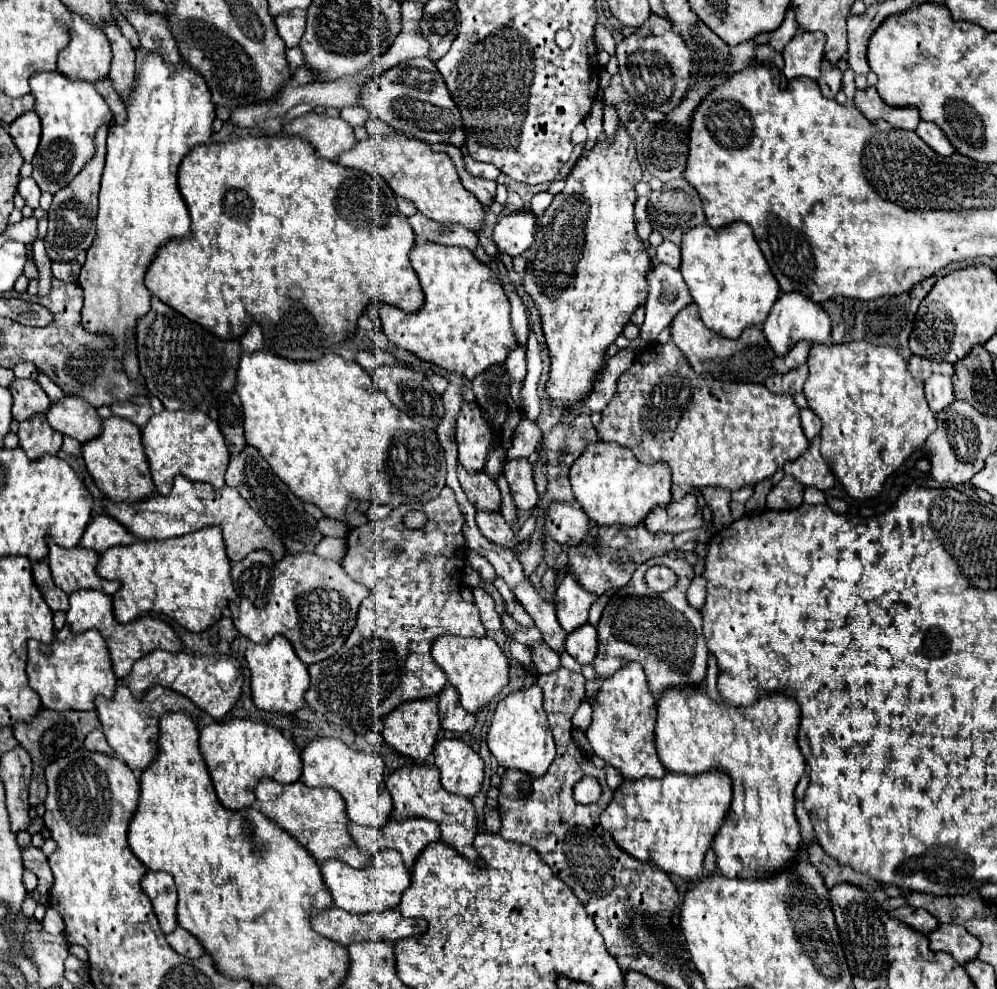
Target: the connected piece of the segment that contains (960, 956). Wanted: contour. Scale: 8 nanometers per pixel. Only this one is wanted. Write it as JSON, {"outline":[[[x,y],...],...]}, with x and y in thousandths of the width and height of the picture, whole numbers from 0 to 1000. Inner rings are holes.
{"outline":[[[942,935],[936,943],[930,945],[934,951],[936,962],[950,962],[956,966],[956,970],[962,976],[968,976],[968,972],[976,972],[984,960],[984,951],[970,943],[964,935]]]}

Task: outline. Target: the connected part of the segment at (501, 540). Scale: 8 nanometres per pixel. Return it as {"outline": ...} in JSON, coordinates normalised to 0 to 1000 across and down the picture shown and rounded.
{"outline":[[[478,517],[476,527],[478,527],[482,539],[484,539],[488,545],[492,545],[494,549],[505,551],[505,553],[509,553],[509,555],[519,553],[519,549],[517,549],[517,545],[515,545],[517,539],[515,539],[513,533],[509,531],[509,527],[507,527],[507,523],[505,523],[503,517]]]}

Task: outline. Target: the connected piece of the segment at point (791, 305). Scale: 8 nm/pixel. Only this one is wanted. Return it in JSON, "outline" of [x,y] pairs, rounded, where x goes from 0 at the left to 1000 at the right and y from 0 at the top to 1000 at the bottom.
{"outline":[[[783,296],[777,304],[771,321],[765,327],[765,337],[779,359],[787,359],[799,345],[831,347],[834,345],[834,323],[825,308],[817,308],[805,296]]]}

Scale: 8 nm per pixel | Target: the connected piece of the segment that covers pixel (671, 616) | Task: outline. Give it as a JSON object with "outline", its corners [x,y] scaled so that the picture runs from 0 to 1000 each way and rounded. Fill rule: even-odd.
{"outline":[[[653,563],[639,573],[627,596],[615,600],[599,632],[601,656],[595,674],[603,687],[613,685],[631,668],[641,668],[647,676],[651,697],[657,705],[661,705],[669,695],[705,691],[711,656],[703,638],[703,620],[695,616],[687,606],[687,598],[695,583],[697,577],[685,563]],[[655,571],[671,573],[681,585],[679,592],[665,600],[651,596],[647,589],[647,579]]]}

